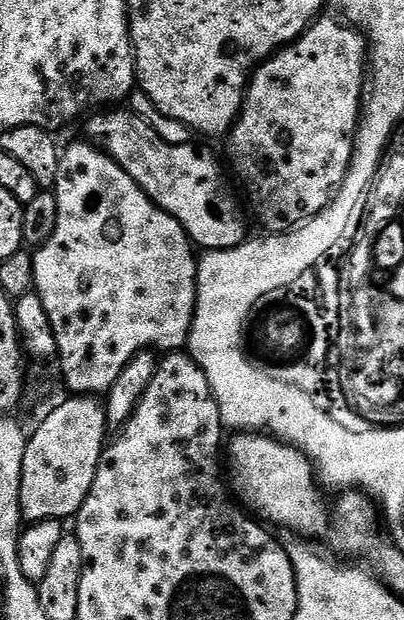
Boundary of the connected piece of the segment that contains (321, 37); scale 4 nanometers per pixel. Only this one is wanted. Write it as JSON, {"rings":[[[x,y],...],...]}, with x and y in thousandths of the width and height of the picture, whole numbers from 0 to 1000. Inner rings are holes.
{"rings":[[[834,27],[829,31],[804,29],[777,31],[735,65],[713,69],[708,76],[668,89],[653,102],[629,113],[606,148],[606,163],[597,168],[597,184],[587,187],[577,210],[562,219],[567,263],[577,268],[579,279],[597,287],[599,298],[606,300],[606,308],[616,313],[616,327],[626,332],[639,356],[658,366],[658,374],[666,376],[713,376],[762,361],[765,355],[777,353],[802,334],[817,332],[819,323],[814,319],[822,318],[824,306],[837,306],[847,300],[859,284],[859,271],[879,245],[886,198],[896,192],[899,155],[908,147],[908,76],[881,44],[866,42],[864,37]]]}

